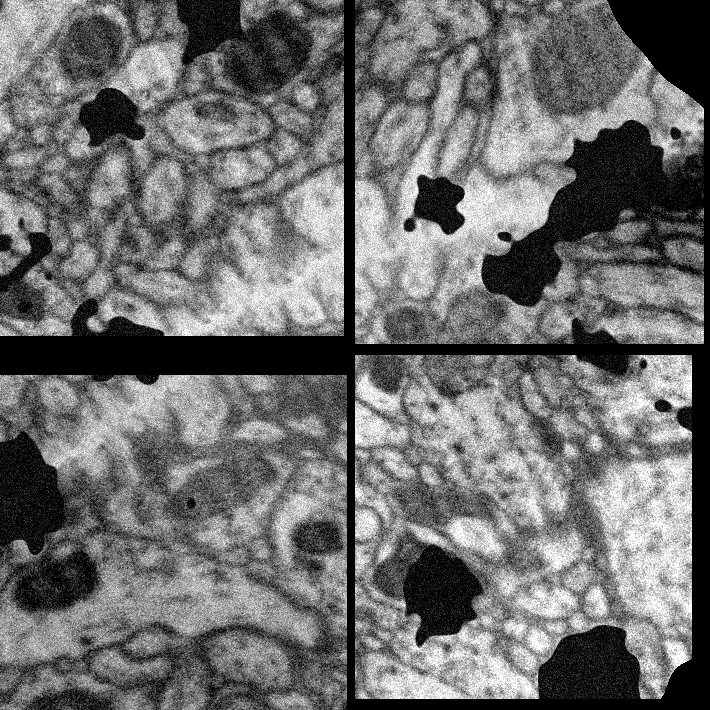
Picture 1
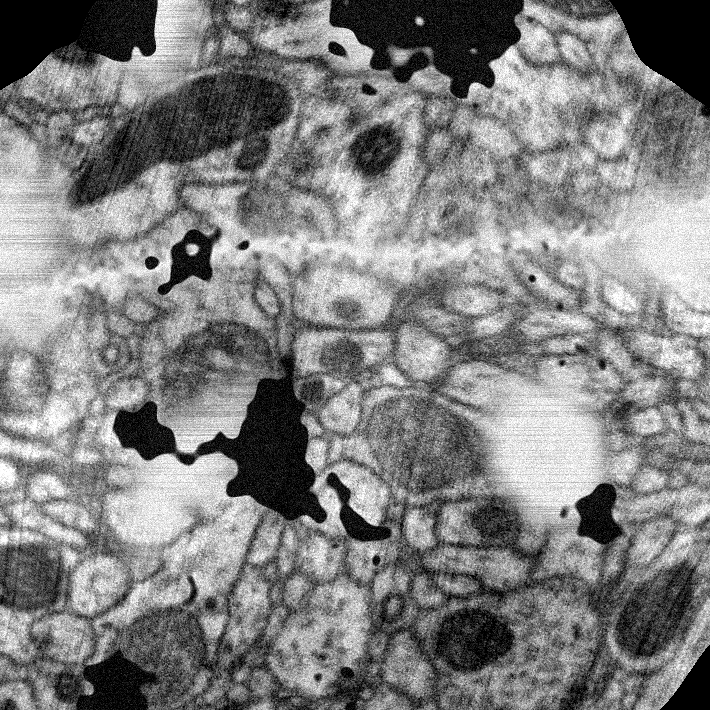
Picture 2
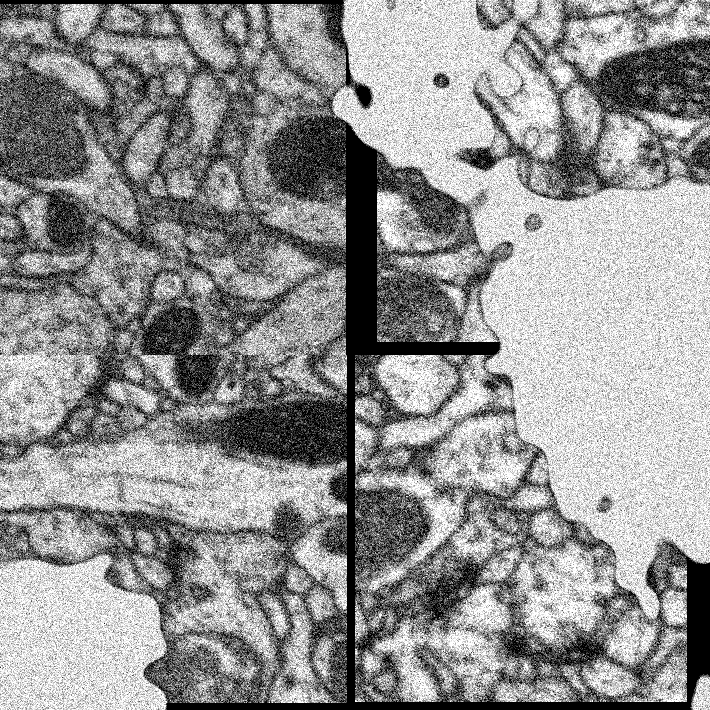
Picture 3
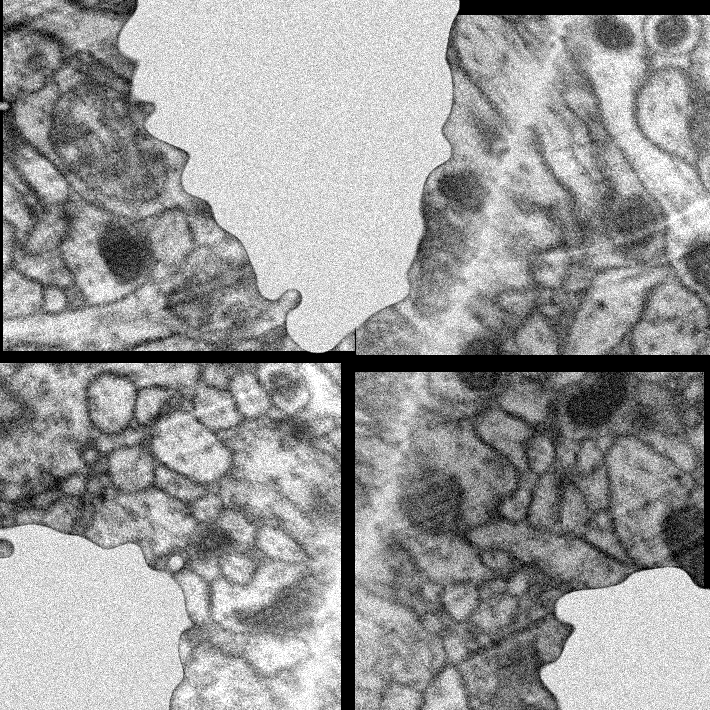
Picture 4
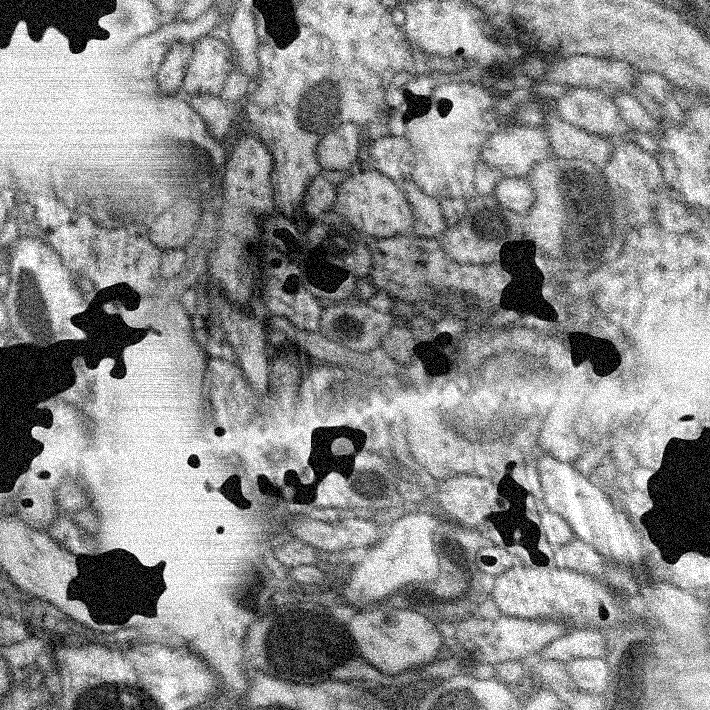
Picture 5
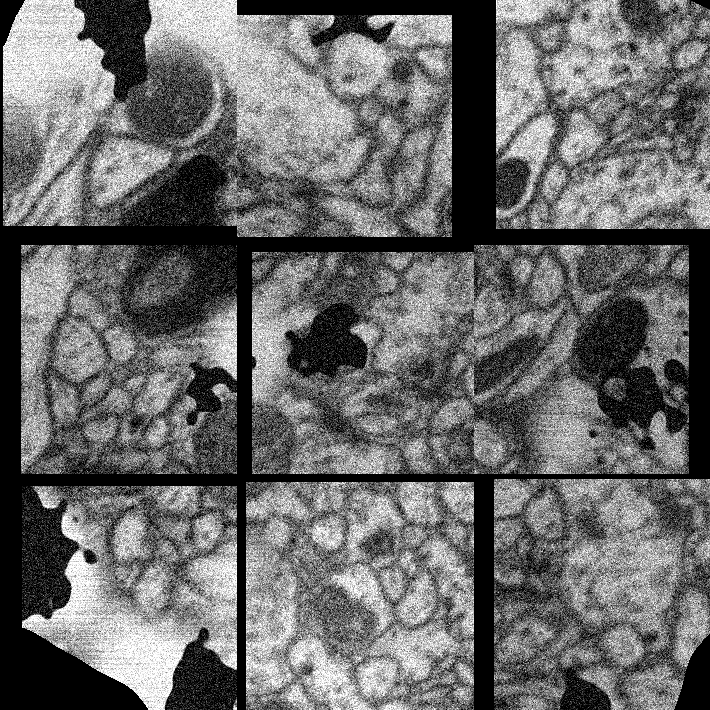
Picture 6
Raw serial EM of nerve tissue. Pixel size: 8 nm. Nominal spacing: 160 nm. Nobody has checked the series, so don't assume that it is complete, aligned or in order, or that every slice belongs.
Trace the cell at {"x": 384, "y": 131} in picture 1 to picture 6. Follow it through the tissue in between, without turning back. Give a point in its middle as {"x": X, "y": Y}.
{"x": 415, "y": 495}

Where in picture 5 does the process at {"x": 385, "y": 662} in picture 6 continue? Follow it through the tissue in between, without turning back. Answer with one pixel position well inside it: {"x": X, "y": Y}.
{"x": 590, "y": 111}

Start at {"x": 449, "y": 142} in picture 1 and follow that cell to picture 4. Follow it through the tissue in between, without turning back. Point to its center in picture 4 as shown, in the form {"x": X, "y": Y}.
{"x": 150, "y": 400}

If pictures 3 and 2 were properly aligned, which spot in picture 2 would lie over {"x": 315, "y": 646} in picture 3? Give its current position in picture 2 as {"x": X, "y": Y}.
{"x": 299, "y": 306}

